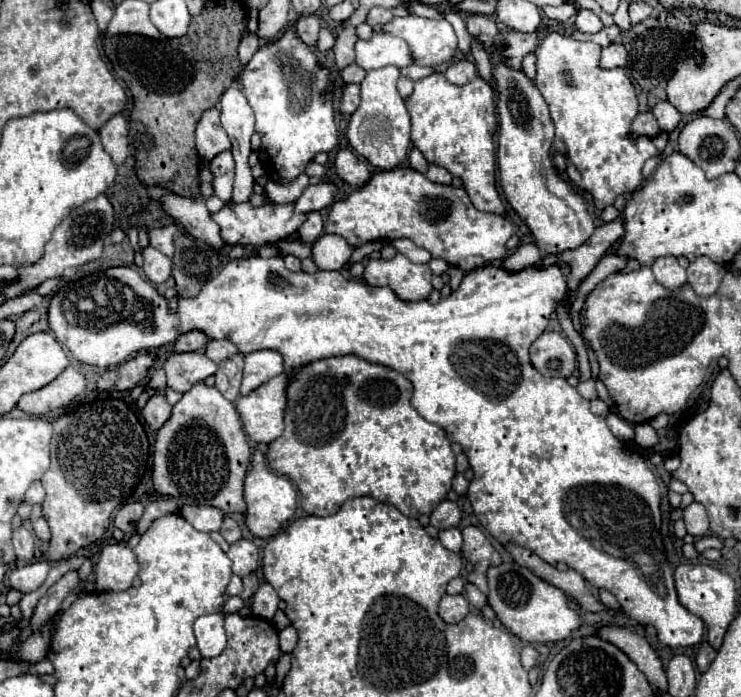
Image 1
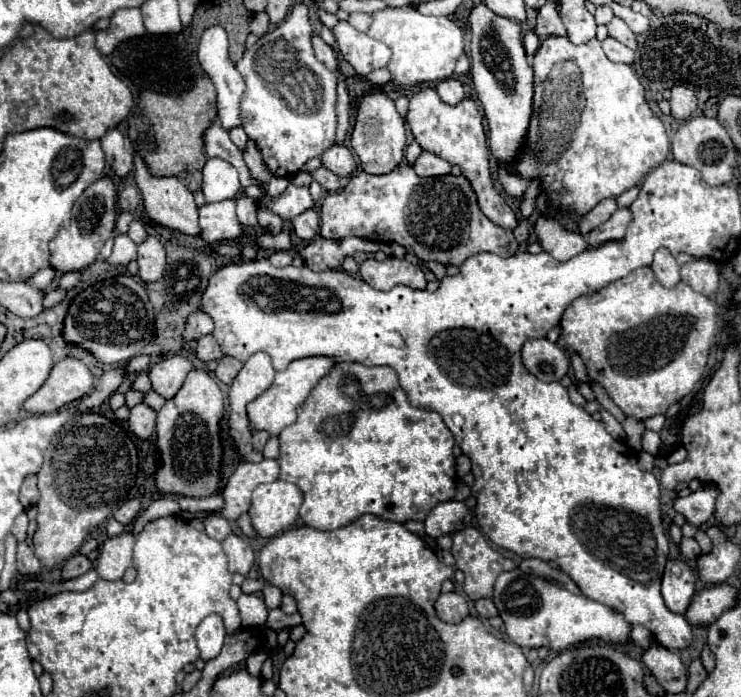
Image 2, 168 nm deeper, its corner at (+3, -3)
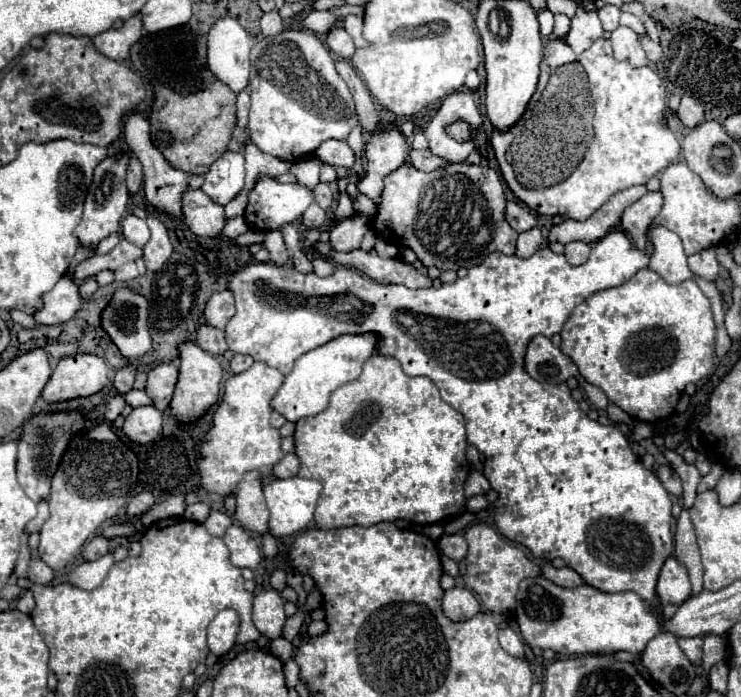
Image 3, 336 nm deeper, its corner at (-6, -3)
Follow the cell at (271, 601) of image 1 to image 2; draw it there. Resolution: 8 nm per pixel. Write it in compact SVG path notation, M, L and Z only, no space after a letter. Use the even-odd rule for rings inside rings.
M266 585L266 587L264 587L264 591L262 591L262 595L264 595L264 601L266 601L266 605L268 605L270 609L280 607L282 591L280 591L278 587L274 587L274 585Z

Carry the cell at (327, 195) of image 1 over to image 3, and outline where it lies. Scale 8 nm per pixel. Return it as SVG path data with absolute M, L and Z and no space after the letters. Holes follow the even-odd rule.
M261 177L253 191L249 193L249 205L245 209L245 219L255 231L275 231L285 223L297 221L307 207L313 203L313 191L299 183L277 183L275 179Z

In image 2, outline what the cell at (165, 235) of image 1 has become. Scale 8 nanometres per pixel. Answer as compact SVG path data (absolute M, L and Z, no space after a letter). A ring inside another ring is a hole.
M132 221L130 227L128 227L128 237L130 237L134 243L142 243L142 241L148 237L148 233L144 231L144 227L142 227L140 221Z

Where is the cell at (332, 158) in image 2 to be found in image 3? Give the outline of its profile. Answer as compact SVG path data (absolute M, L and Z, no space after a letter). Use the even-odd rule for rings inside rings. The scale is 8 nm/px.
M325 141L317 151L315 155L327 163L327 165L333 165L333 167L345 167L345 169L351 169L355 165L355 153L351 151L351 147L345 143L345 141Z

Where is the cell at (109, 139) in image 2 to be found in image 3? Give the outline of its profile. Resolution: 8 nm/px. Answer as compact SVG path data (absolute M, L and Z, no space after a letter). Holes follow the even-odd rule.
M133 155L129 159L129 169L127 169L127 189L129 193L137 193L141 189L141 183L143 183L143 171L141 171L141 161Z

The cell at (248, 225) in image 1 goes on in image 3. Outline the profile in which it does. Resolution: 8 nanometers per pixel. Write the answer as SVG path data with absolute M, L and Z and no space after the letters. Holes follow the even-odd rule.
M189 189L183 197L183 213L187 227L199 237L219 237L227 225L225 207L211 201L201 189Z

